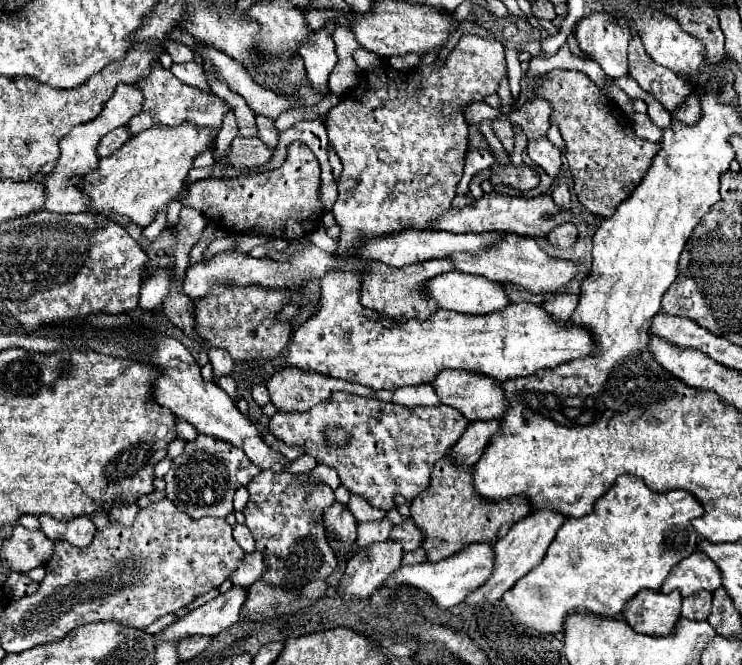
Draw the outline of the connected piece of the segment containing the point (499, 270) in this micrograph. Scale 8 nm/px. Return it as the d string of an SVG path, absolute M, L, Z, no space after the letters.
M506 234L504 242L490 248L482 250L476 254L466 254L458 252L450 256L450 260L456 264L456 270L466 272L466 274L478 274L494 282L512 282L522 288L526 288L532 294L554 294L560 288L568 286L574 280L584 280L590 274L582 274L582 264L572 262L572 260L562 260L562 258L552 258L540 250L534 238L528 236L518 236L518 234Z

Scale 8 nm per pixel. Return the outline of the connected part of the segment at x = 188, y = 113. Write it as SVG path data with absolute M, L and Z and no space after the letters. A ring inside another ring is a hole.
M154 64L150 76L138 80L136 86L144 94L144 106L142 106L142 114L134 116L128 122L128 128L130 128L132 134L148 130L150 126L178 126L182 122L192 122L196 126L220 128L222 118L228 112L228 106L226 106L226 102L222 98L180 82L170 70L162 68L160 64Z

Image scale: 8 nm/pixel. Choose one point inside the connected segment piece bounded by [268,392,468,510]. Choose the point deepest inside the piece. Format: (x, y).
(391, 449)

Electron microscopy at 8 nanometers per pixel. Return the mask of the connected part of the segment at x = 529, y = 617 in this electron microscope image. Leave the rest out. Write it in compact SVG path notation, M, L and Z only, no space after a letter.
M630 474L618 476L614 486L596 502L592 514L582 518L568 518L556 538L552 540L544 560L530 570L502 600L514 614L514 618L526 628L556 634L564 628L564 620L572 612L592 612L598 616L614 618L622 612L624 604L644 588L660 590L668 572L698 546L698 534L692 528L692 520L702 516L704 508L694 494L686 490L670 490L666 494L652 492L640 478Z

